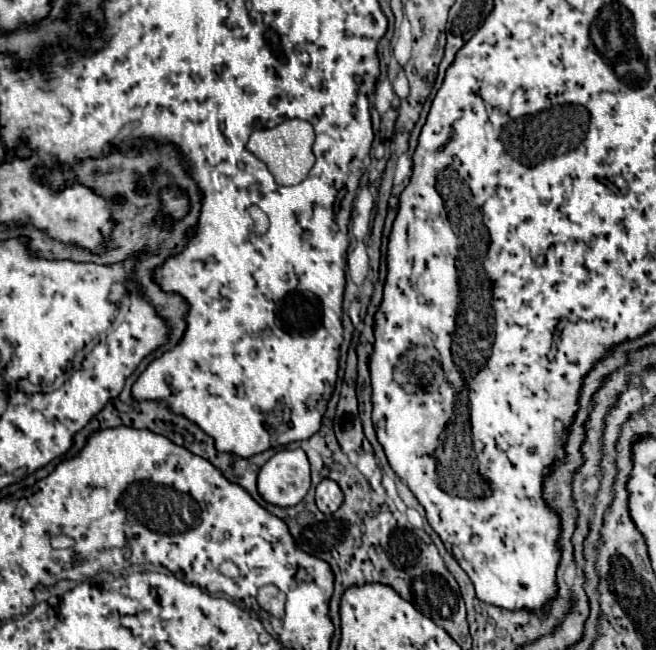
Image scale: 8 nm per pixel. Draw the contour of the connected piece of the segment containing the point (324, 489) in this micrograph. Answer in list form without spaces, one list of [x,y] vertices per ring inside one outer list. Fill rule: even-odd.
[[[325,478],[315,488],[315,502],[323,514],[333,514],[343,502],[343,492],[333,480]]]

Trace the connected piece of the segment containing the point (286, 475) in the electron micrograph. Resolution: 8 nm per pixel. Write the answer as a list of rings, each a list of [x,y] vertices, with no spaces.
[[[301,448],[281,450],[271,456],[257,476],[259,496],[275,506],[299,504],[311,488],[309,462]]]

